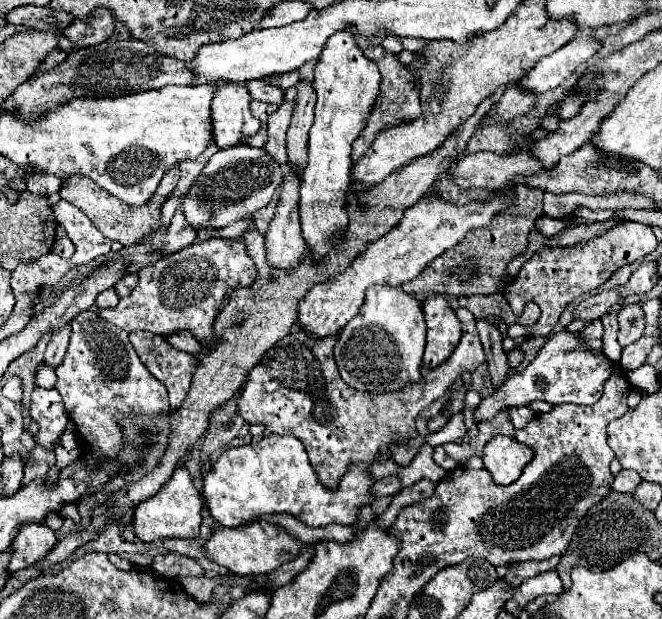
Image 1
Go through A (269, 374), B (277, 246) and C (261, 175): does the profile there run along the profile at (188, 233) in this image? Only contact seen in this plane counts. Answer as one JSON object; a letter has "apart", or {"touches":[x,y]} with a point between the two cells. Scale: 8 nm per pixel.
{"A":"apart","B":"apart","C":{"touches":[187,221]}}

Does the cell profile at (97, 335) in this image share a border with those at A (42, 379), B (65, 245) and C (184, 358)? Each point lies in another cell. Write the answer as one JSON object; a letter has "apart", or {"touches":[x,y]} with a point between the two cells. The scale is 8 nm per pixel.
{"A":{"touches":[55,377]},"B":"apart","C":{"touches":[150,371]}}

